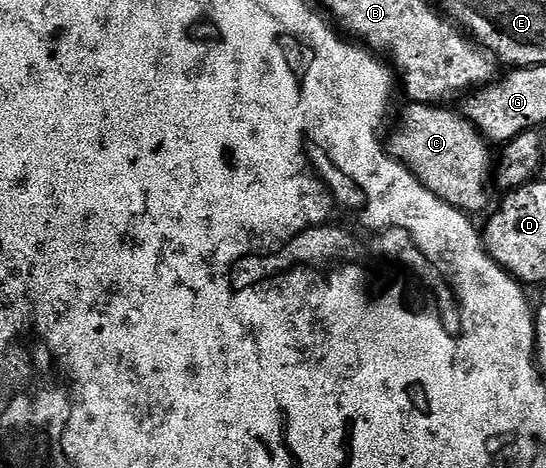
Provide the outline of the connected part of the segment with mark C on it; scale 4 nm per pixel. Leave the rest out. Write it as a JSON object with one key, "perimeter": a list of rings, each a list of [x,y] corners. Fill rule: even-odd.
{"perimeter":[[[410,103],[406,105],[406,108],[402,111],[402,120],[398,123],[398,128],[394,131],[394,136],[391,137],[390,143],[388,139],[388,150],[395,159],[399,159],[402,164],[414,172],[414,176],[424,184],[425,187],[432,193],[436,193],[436,197],[440,197],[440,201],[444,201],[448,205],[453,207],[459,207],[464,212],[475,213],[474,211],[483,211],[483,213],[489,212],[492,207],[490,203],[490,191],[489,187],[492,187],[492,163],[490,167],[490,150],[492,150],[491,144],[480,134],[474,126],[467,121],[466,116],[459,113],[457,110],[449,111],[449,106],[446,105],[431,105],[429,103]]]}

